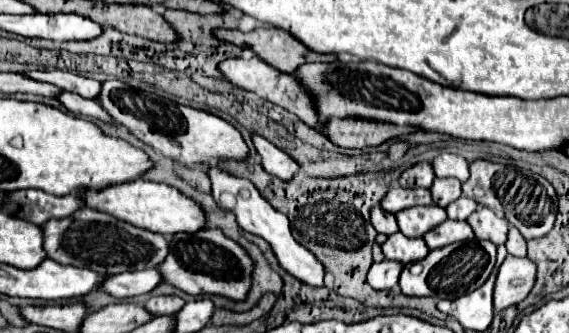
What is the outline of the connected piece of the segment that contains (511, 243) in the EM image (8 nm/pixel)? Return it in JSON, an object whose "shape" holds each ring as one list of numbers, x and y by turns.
{"shape":[[511,226,511,228,509,228,509,236,507,236,505,246,507,246,507,252,509,252,511,256,519,256,519,258,527,256,525,238,521,236,521,232,519,232,515,226]]}

